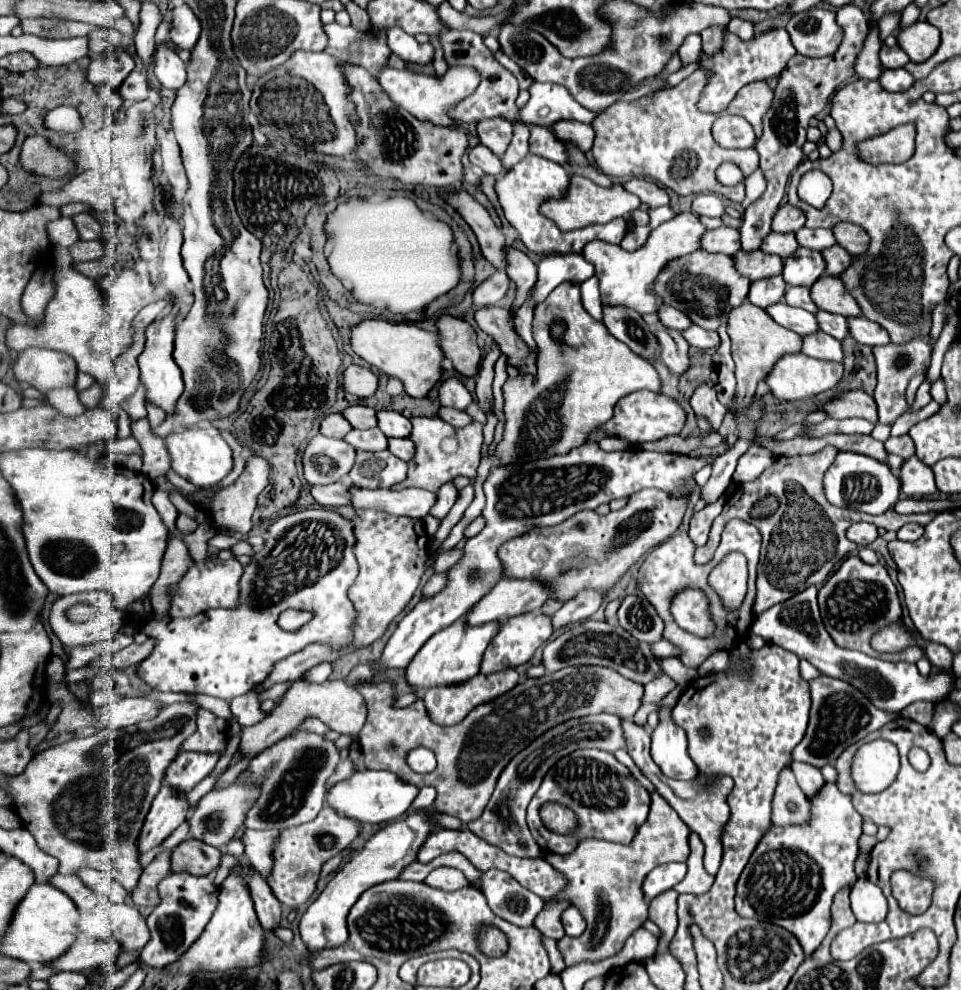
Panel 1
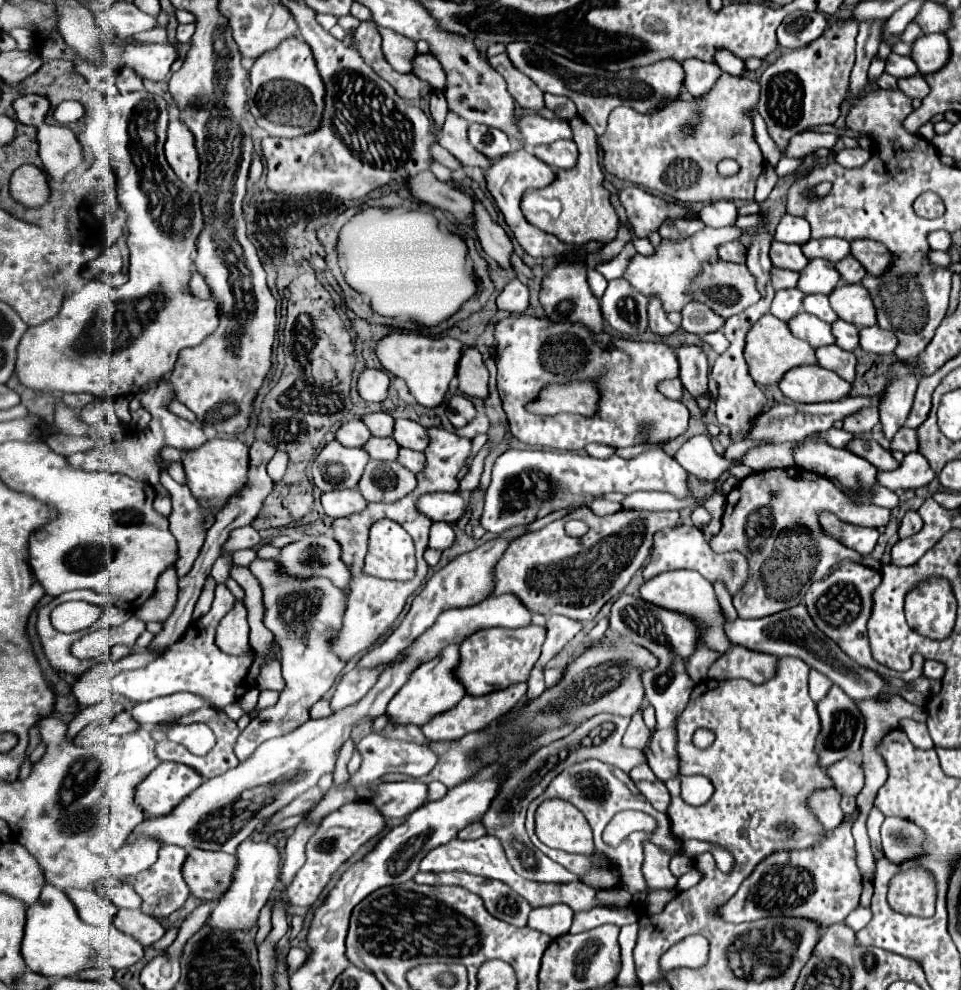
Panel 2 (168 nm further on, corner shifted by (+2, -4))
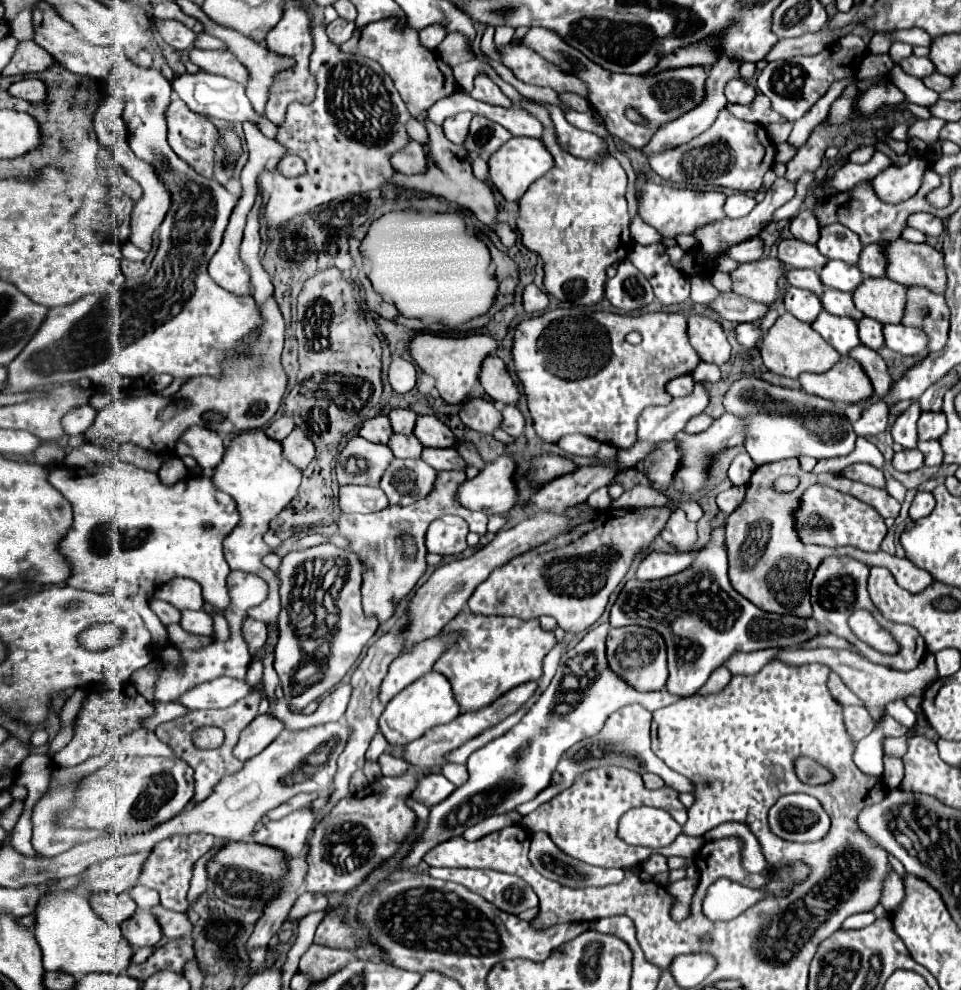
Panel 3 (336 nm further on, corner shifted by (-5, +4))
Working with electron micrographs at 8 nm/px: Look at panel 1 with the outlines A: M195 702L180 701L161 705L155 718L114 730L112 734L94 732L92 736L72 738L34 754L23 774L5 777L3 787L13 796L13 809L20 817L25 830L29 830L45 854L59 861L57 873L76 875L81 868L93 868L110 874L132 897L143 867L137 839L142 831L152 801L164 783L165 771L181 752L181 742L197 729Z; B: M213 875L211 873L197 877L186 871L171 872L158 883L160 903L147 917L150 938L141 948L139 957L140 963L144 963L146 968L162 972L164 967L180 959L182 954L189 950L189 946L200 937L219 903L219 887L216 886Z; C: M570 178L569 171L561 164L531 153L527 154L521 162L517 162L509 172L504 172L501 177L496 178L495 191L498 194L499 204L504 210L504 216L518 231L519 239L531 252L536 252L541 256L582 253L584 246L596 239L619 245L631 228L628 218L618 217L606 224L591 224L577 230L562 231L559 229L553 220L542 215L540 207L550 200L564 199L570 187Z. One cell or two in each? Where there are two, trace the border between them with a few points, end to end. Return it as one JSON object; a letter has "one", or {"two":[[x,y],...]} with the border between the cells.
{"A":"one","B":"one","C":"one"}

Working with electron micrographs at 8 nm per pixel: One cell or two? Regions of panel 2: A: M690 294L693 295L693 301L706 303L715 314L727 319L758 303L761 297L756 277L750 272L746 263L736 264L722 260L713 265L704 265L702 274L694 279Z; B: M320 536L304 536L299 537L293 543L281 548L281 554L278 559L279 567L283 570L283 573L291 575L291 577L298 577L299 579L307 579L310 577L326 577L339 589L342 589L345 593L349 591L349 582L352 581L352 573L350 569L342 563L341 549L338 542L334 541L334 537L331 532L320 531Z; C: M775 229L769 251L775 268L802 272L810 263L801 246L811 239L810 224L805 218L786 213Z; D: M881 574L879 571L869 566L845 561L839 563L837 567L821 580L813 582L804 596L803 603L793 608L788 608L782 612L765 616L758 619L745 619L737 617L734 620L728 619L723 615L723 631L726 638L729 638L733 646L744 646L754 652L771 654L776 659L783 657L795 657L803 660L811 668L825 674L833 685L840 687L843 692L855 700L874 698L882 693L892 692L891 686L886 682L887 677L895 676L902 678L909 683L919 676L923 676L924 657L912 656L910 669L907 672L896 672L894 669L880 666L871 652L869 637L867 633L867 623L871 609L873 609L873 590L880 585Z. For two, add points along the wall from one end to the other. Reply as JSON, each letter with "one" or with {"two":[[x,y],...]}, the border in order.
{"A":"one","B":"one","C":{"two":[[773,239],[797,243],[800,246]]},"D":{"two":[[803,603],[807,614],[823,633],[855,661],[862,666],[874,669],[885,678]]}}

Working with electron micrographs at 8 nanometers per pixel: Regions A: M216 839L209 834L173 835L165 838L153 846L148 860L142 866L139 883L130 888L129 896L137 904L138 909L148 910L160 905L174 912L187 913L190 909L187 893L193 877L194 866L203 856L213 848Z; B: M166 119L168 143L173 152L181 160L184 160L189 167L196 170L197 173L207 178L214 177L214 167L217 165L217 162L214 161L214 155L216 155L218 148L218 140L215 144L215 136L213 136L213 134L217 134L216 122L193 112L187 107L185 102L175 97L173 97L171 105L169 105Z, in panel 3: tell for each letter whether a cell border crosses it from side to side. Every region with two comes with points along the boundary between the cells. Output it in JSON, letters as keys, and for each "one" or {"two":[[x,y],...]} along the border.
{"A":{"two":[[139,883],[154,889],[159,896],[160,904]]},"B":"one"}

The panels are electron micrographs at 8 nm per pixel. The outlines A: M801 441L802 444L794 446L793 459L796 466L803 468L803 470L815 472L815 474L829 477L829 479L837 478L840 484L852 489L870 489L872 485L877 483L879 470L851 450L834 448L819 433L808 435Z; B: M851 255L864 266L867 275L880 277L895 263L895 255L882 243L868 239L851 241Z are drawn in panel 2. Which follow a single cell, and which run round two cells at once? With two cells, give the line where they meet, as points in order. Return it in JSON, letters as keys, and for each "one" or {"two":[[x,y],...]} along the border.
{"A":"one","B":"one"}

